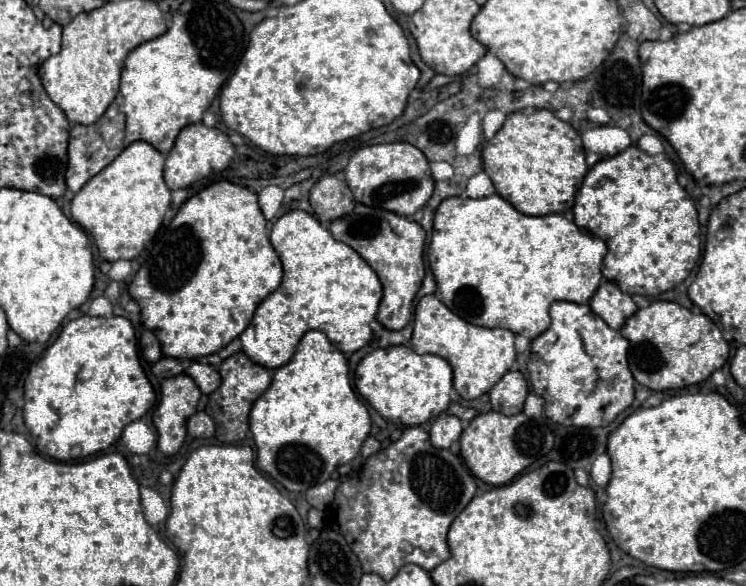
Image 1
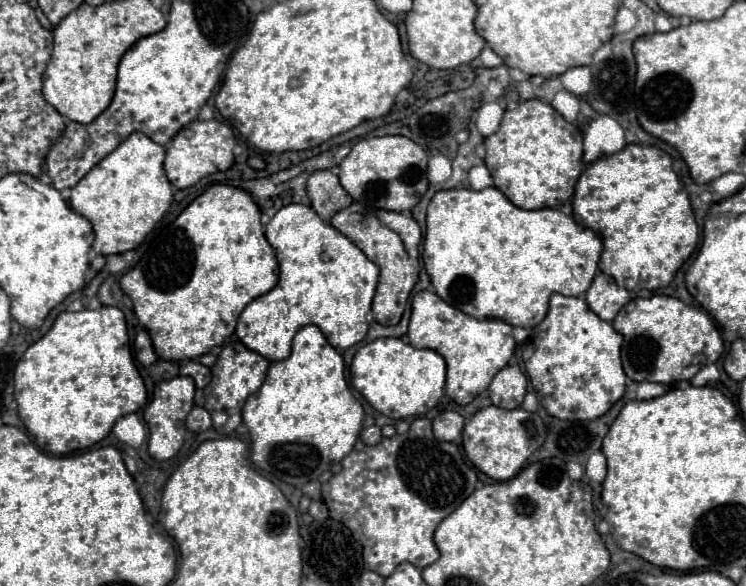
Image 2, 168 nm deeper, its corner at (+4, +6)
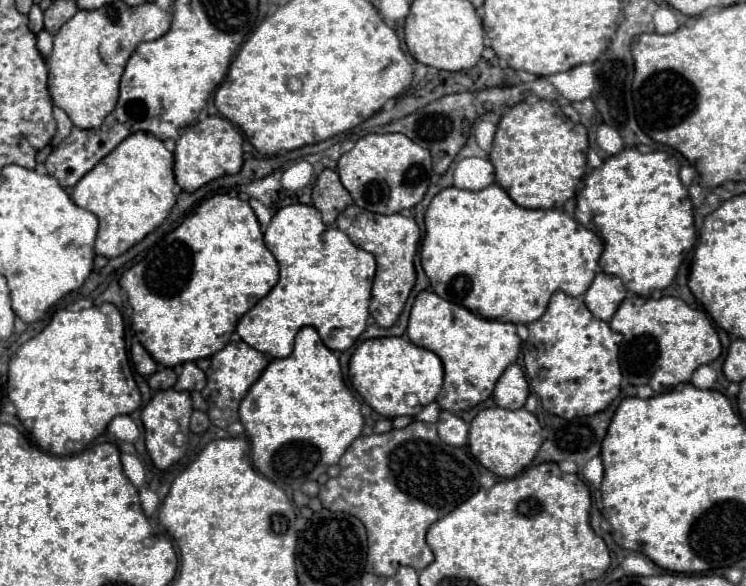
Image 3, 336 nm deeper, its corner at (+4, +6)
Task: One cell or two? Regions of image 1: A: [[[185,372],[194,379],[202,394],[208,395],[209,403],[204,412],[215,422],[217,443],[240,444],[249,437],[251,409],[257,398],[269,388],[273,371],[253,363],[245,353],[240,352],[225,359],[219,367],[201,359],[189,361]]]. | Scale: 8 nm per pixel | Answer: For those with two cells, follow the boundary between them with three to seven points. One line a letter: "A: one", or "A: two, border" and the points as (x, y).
A: two, border (218, 367), (221, 380), (219, 385), (208, 396)

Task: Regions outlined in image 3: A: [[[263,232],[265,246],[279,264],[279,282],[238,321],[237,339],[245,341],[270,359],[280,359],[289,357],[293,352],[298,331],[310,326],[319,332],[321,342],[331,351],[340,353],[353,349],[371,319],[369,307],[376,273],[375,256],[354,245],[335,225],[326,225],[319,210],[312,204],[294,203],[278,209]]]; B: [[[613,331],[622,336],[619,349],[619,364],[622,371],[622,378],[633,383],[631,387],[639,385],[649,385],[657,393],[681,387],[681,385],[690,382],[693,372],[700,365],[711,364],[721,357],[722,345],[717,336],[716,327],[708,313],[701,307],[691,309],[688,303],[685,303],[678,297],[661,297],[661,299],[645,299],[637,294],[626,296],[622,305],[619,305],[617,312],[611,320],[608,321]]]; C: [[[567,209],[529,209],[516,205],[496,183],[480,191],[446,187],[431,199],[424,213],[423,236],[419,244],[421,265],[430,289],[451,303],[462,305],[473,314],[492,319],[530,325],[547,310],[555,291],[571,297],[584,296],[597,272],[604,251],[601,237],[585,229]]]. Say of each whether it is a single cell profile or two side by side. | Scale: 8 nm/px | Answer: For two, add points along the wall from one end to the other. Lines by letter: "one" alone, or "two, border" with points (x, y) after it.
A: one
B: one
C: one

